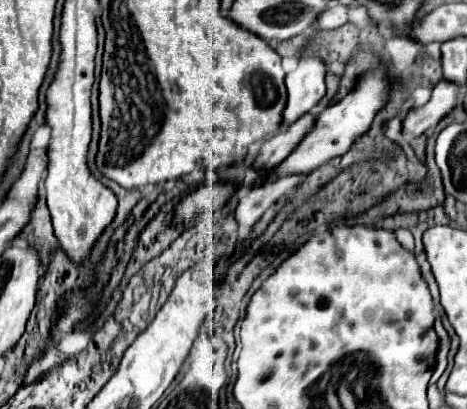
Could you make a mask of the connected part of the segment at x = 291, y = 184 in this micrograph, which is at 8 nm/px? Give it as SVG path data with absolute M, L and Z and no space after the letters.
M290 174L290 176L276 178L274 182L268 182L264 186L244 192L238 202L238 208L236 208L236 220L240 224L242 238L282 196L290 194L302 180L304 180L302 174Z

